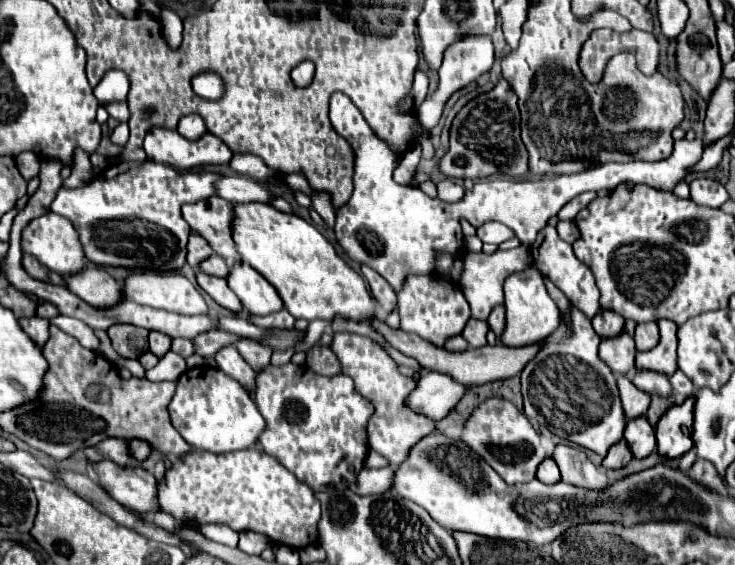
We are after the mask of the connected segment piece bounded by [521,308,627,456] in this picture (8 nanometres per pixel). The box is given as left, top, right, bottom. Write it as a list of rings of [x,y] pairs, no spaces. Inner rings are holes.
[[[573,308],[573,328],[561,322],[561,328],[545,340],[545,348],[523,368],[521,392],[529,418],[543,414],[547,428],[555,436],[605,456],[607,450],[623,438],[627,416],[621,406],[615,376],[597,354],[599,342],[601,338],[593,330],[591,320]]]

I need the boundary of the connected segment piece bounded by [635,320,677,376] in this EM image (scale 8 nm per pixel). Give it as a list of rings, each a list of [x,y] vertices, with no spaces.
[[[659,320],[661,340],[649,352],[637,354],[637,368],[649,368],[655,372],[663,372],[671,376],[677,370],[677,324],[671,320]]]

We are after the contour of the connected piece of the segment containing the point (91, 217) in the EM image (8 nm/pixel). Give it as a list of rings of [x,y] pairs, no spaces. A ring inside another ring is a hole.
[[[151,160],[145,162],[117,162],[107,166],[99,176],[81,188],[61,188],[51,210],[65,216],[75,226],[83,244],[85,256],[95,264],[125,266],[125,268],[153,268],[155,272],[181,270],[187,256],[189,224],[181,216],[181,204],[201,200],[215,194],[215,182],[221,178],[217,172],[205,170],[175,170]]]

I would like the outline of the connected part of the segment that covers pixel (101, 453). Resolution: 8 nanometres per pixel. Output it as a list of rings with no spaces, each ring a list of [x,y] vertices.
[[[105,438],[101,444],[95,444],[85,450],[85,456],[89,462],[97,460],[113,460],[115,464],[125,466],[131,458],[129,454],[129,440],[125,438]]]

